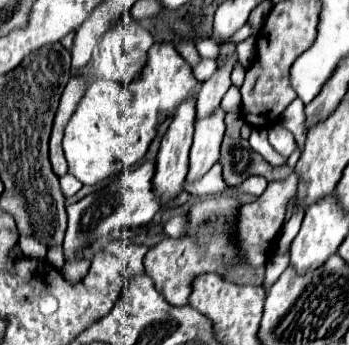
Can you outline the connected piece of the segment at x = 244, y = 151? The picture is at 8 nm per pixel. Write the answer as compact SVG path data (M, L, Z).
M229 112L225 116L225 124L227 124L227 130L221 144L219 162L223 166L223 178L229 186L243 182L251 174L259 174L271 182L271 180L283 180L293 172L287 164L271 166L261 154L257 154L249 146L249 140L241 138L241 126L245 124L241 114Z

